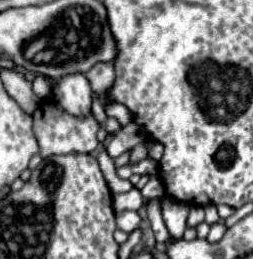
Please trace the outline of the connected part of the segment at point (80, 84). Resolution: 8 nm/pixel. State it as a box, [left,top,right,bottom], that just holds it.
[53,72,91,116]

